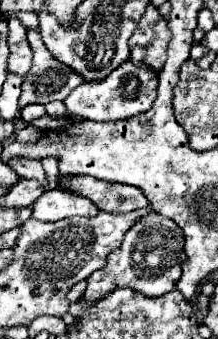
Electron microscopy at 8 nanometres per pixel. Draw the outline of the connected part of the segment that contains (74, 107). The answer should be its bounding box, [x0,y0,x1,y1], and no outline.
[65,59,157,121]

